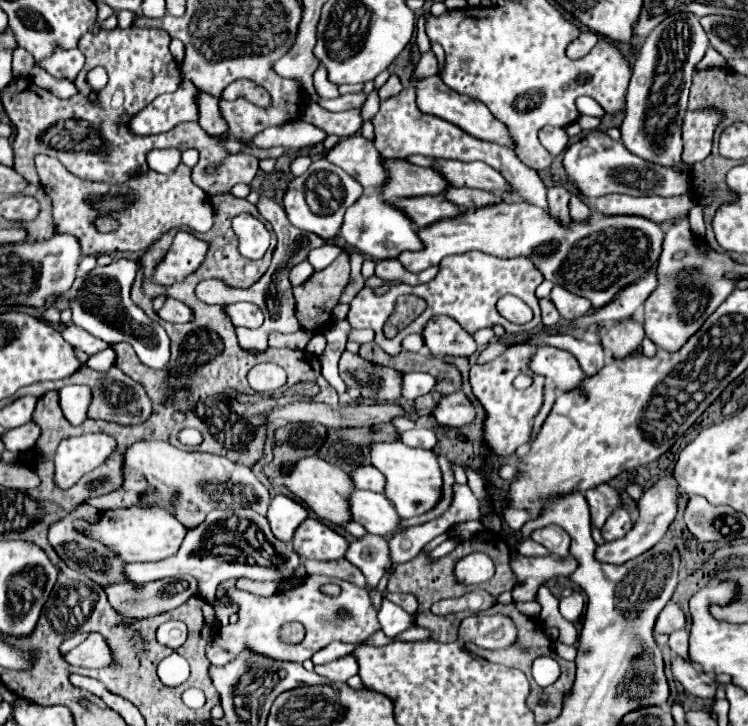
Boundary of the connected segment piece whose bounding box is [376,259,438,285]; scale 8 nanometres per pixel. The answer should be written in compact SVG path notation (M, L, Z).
M384 259L384 261L376 263L376 273L378 273L378 277L388 279L388 281L396 279L396 281L402 281L406 285L418 285L418 283L432 281L438 273L438 267L428 267L420 273L410 273L404 265L400 265L398 259Z

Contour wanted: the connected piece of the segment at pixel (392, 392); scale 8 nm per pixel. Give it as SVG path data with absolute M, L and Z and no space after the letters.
M344 351L340 359L340 377L348 387L356 387L362 393L362 399L392 403L400 399L400 373L370 363L360 355Z

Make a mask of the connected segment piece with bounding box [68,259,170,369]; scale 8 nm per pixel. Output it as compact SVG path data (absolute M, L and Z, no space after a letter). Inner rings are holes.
M118 259L106 267L94 267L90 273L78 277L72 283L72 289L68 291L72 319L78 327L90 331L98 339L104 339L108 343L122 343L122 341L130 343L144 365L162 369L170 361L170 339L166 331L162 329L162 325L152 321L130 299L130 287L132 287L136 269L138 269L136 261ZM94 315L96 315L96 325L92 323Z

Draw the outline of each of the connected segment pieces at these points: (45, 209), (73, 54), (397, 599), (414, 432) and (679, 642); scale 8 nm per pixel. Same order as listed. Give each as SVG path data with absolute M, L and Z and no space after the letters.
M26 187L26 195L36 197L40 203L40 213L34 221L28 221L28 235L32 239L48 239L56 233L54 229L54 221L52 221L52 205L50 205L50 197L44 193L44 189L38 187Z
M56 47L52 55L40 59L36 65L48 71L52 77L66 77L72 81L78 75L78 71L84 67L84 55L78 49Z
M384 591L382 593L386 599L390 599L392 603L396 603L396 605L400 605L402 609L406 609L408 613L416 613L416 609L418 609L418 599L414 597L414 595L400 595L400 593L390 593L390 591Z
M414 427L410 431L400 433L400 441L408 447L424 447L424 449L432 449L436 445L436 435L428 429L422 427Z
M686 629L674 631L674 633L670 635L668 645L670 645L670 649L672 649L676 655L688 659L688 631L686 631Z

